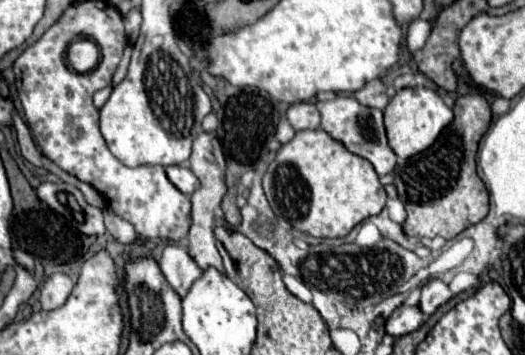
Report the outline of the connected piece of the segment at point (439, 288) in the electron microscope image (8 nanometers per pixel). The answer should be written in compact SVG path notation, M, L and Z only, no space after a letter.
M430 279L422 287L422 299L420 299L420 309L426 315L432 315L438 307L442 307L446 301L450 301L454 293L442 279Z

